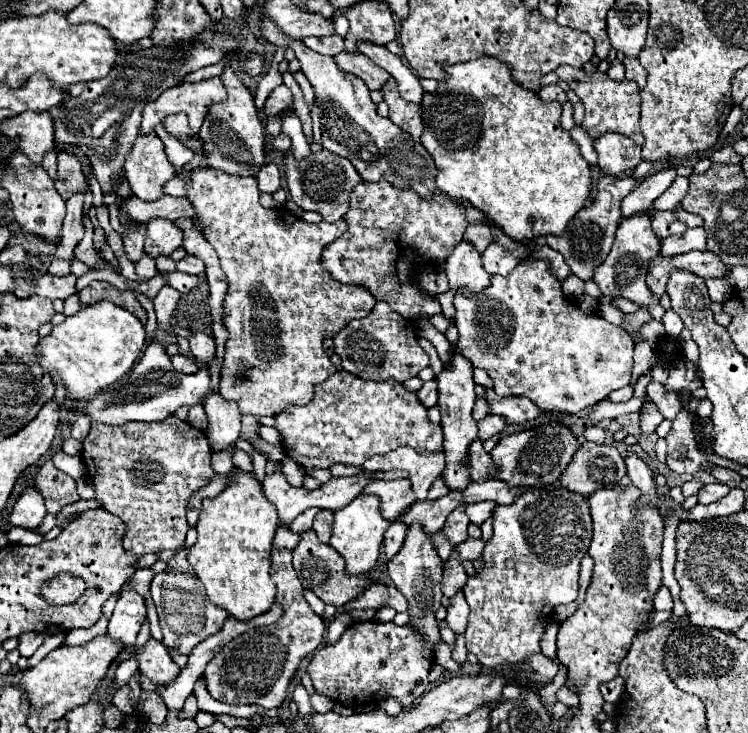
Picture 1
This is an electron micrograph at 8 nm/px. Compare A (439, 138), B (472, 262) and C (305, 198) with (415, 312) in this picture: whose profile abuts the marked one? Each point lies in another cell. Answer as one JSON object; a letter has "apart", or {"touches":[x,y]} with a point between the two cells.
{"A":{"touches":[448,196]},"B":{"touches":[453,249]},"C":{"touches":[348,199]}}

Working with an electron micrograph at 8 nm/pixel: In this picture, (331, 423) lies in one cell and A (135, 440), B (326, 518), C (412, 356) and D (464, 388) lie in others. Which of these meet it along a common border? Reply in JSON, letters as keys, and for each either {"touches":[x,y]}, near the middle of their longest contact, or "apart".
{"A":"apart","B":"apart","C":{"touches":[370,380]},"D":{"touches":[442,437]}}

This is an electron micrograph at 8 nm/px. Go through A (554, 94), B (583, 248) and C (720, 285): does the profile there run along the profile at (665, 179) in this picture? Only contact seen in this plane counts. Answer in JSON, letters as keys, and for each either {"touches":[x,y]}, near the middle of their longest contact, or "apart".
{"A":"apart","B":{"touches":[624,198]},"C":"apart"}

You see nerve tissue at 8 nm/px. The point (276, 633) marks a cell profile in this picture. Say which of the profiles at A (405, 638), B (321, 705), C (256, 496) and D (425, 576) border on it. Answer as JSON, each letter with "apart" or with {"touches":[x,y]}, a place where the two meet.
{"A":{"touches":[318,648]},"B":"apart","C":{"touches":[271,576]},"D":"apart"}

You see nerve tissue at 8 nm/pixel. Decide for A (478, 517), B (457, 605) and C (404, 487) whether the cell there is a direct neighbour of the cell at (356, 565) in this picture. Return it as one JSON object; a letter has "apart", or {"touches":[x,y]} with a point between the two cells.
{"A":"apart","B":"apart","C":{"touches":[380,505]}}

